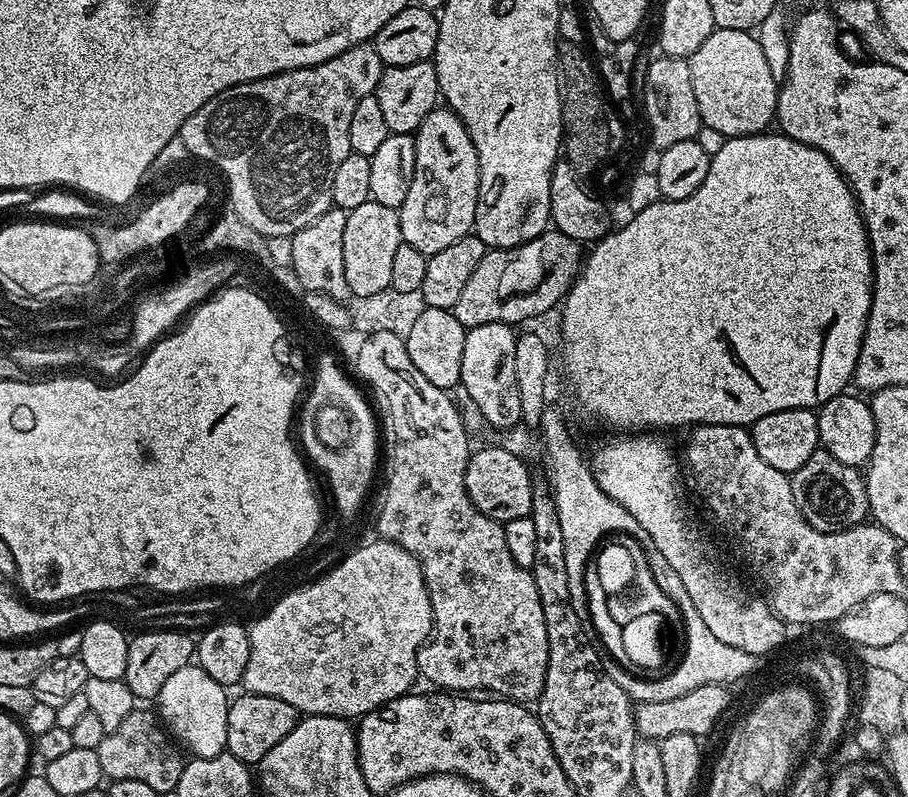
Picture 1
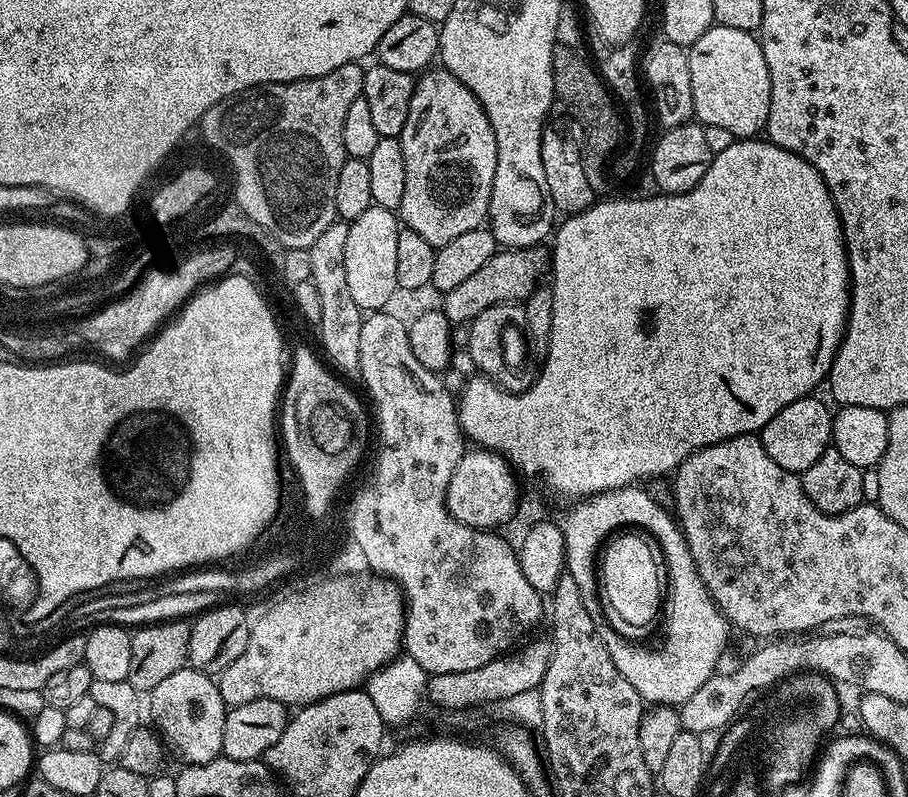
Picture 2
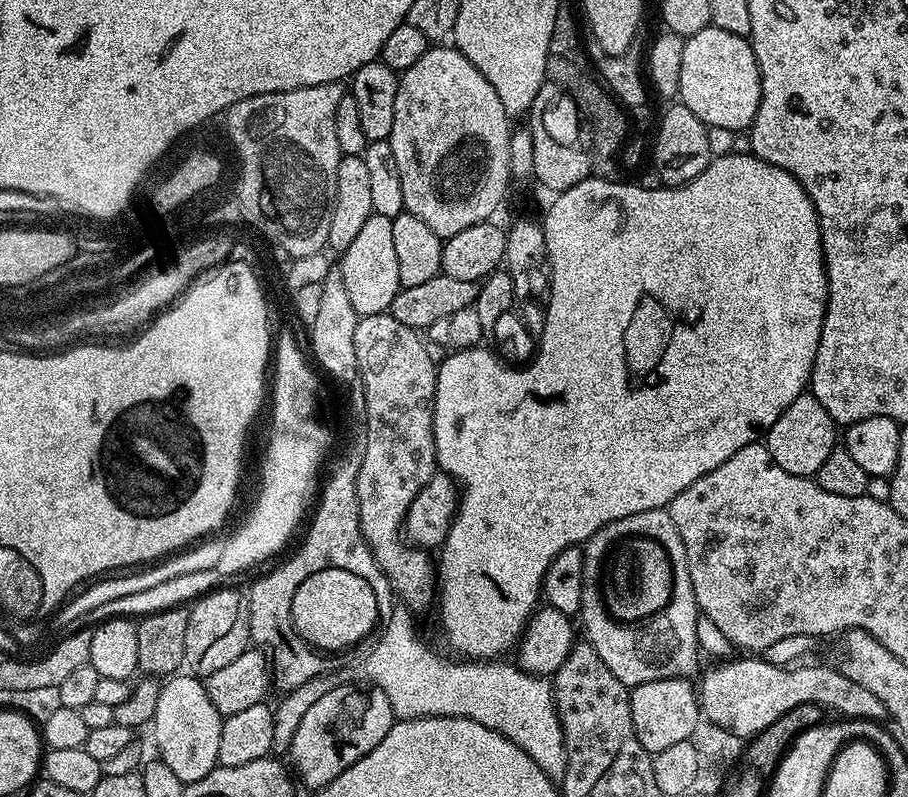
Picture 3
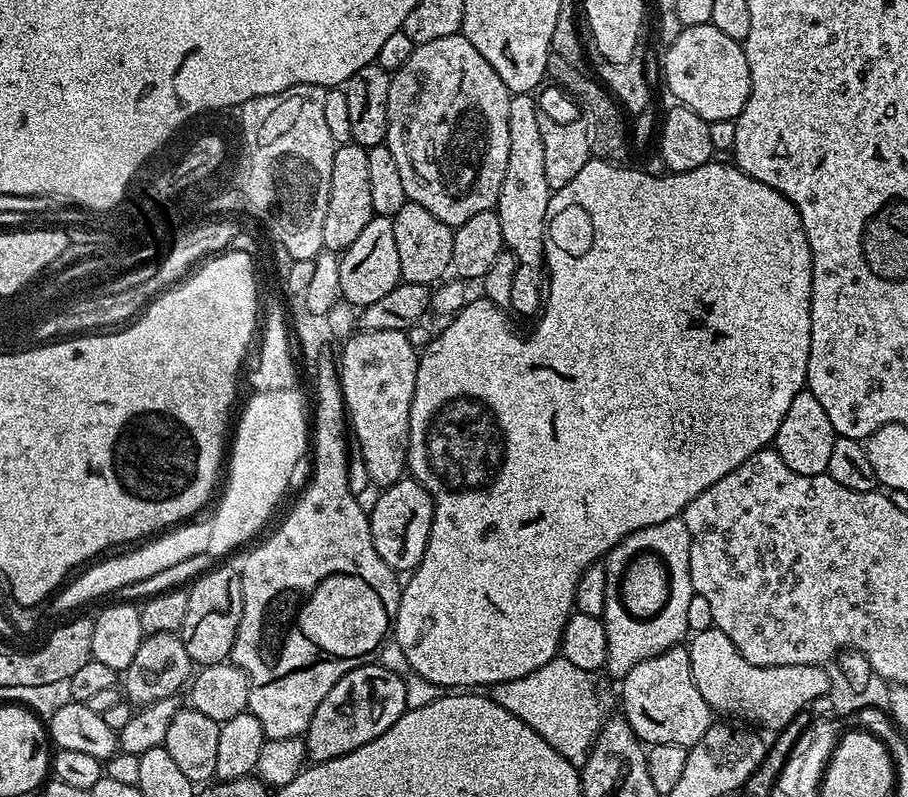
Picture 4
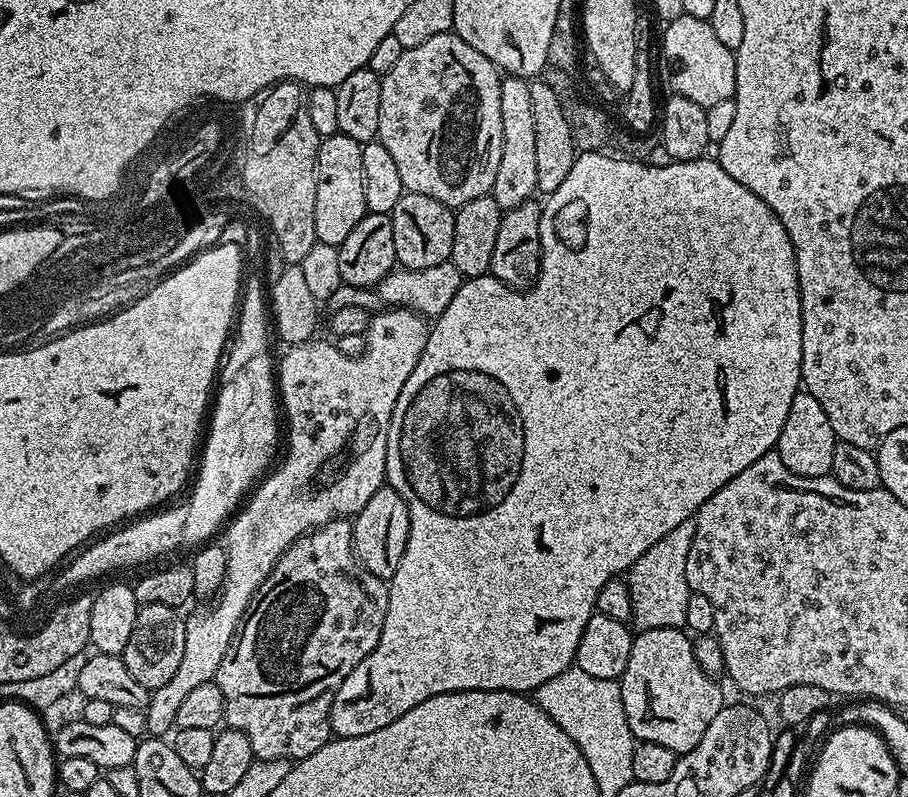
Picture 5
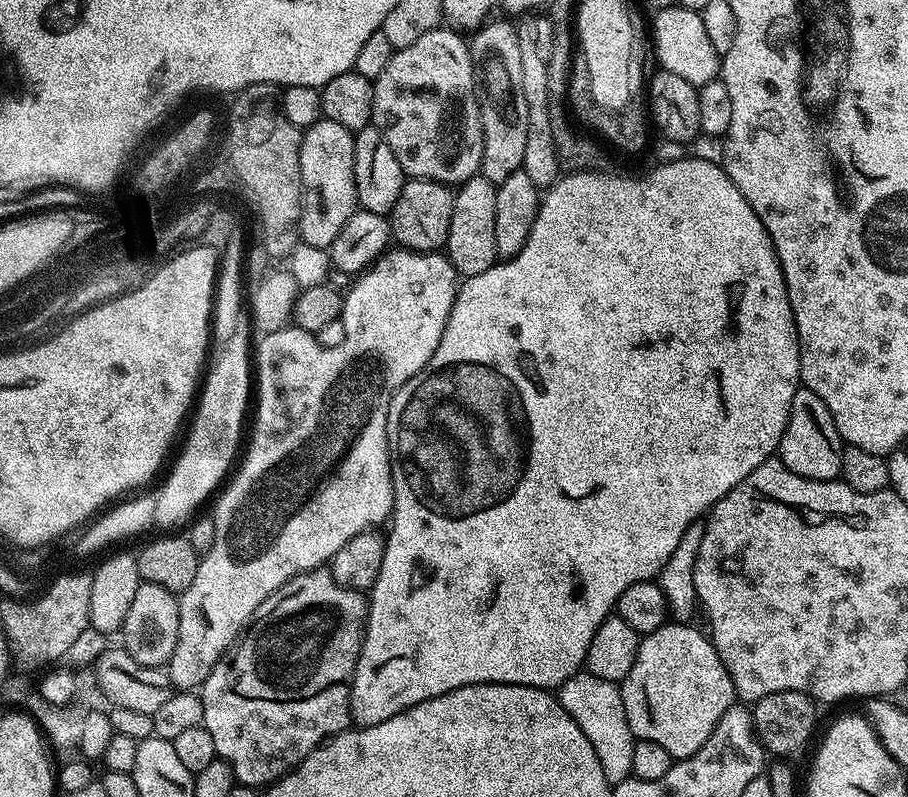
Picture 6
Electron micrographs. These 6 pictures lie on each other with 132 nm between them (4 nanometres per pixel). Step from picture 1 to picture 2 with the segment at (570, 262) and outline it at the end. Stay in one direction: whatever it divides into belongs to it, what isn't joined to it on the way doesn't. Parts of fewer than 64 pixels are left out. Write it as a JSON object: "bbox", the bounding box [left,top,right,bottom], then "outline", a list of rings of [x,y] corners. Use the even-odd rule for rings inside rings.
{"bbox":[442,246,550,326],"outline":[[[529,246],[526,248],[513,248],[511,250],[498,250],[481,266],[466,282],[454,286],[454,290],[443,293],[442,311],[452,326],[467,325],[482,310],[495,304],[509,302],[524,302],[533,292],[537,291],[540,275],[547,273],[550,268],[550,252],[544,246]]]}

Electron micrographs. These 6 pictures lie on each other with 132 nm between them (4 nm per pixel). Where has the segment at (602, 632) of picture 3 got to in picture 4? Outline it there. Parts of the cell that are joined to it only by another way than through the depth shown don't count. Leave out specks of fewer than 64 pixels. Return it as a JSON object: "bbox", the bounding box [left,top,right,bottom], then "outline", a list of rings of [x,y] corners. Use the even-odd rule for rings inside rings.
{"bbox":[602,518,694,678],"outline":[[[683,518],[658,522],[658,526],[646,526],[615,544],[608,551],[603,565],[608,587],[602,617],[608,643],[608,653],[603,667],[610,675],[623,678],[627,672],[634,670],[638,662],[661,656],[663,652],[669,652],[671,648],[683,645],[689,635],[688,615],[692,612],[692,600],[694,601],[690,582],[690,530],[686,530],[686,522]],[[644,553],[659,556],[665,564],[671,567],[672,575],[675,577],[674,586],[669,587],[667,609],[662,610],[662,614],[654,614],[654,618],[649,620],[639,620],[638,617],[630,615],[625,610],[620,597],[620,580],[624,577],[628,564],[633,558]]]}

